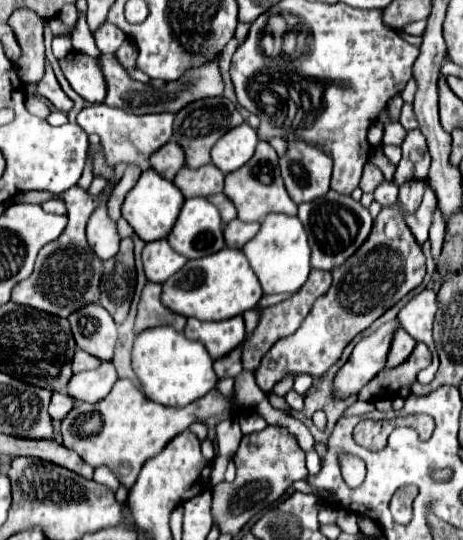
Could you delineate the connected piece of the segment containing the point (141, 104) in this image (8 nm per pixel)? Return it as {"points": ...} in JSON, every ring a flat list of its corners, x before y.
{"points":[[100,55,100,65,104,69,104,77,108,81,108,95,104,99,106,105,112,107,120,107,126,113,134,113,134,115,144,115,144,113,178,113,180,109,184,109,184,105,196,101,196,99,204,99,204,97,220,97,224,93,224,81,220,75,220,67,218,67,218,57,214,57,212,61,196,67,196,69,188,69,188,73,184,73,184,77,176,79,176,81,168,81,168,83,140,83,134,81,126,75,126,69,118,63,116,55]]}

